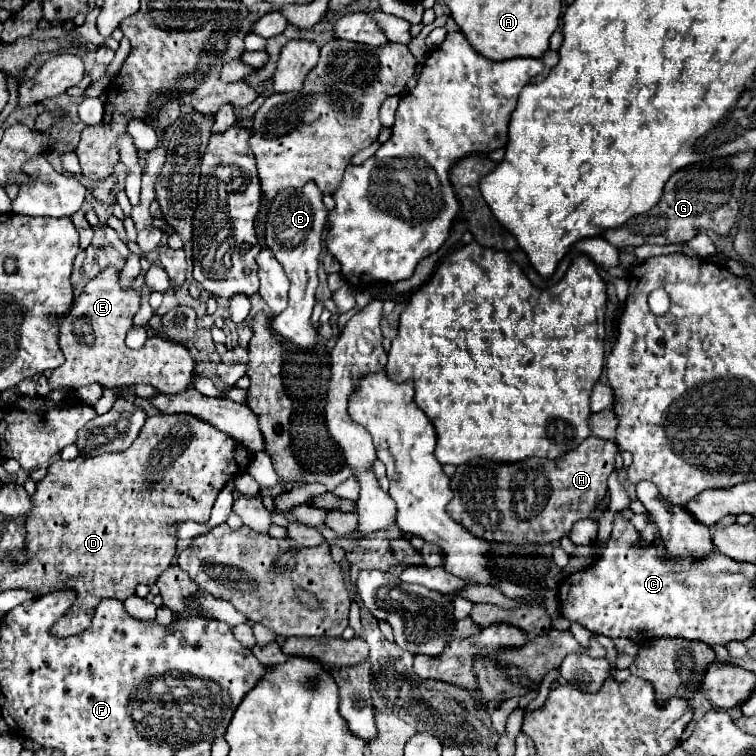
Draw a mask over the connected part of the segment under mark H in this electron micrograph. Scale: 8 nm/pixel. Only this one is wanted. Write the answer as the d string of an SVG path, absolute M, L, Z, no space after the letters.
M588 437L560 459L530 457L516 463L472 459L456 467L456 473L450 479L454 497L446 511L456 523L486 541L558 541L562 535L568 535L578 519L586 519L604 499L608 477L614 471L616 453L618 449L614 441Z

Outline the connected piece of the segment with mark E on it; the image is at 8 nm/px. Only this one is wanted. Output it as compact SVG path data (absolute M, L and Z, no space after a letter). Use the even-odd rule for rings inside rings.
M108 265L84 287L88 287L88 291L82 291L74 299L68 315L52 317L52 323L58 327L60 349L66 357L64 365L52 371L54 389L78 389L90 383L100 383L102 387L146 383L160 393L180 393L190 387L194 379L194 359L184 345L168 343L167 339L155 335L138 351L126 347L124 337L140 307L140 295L134 289L134 283L122 287L120 271L114 265Z

